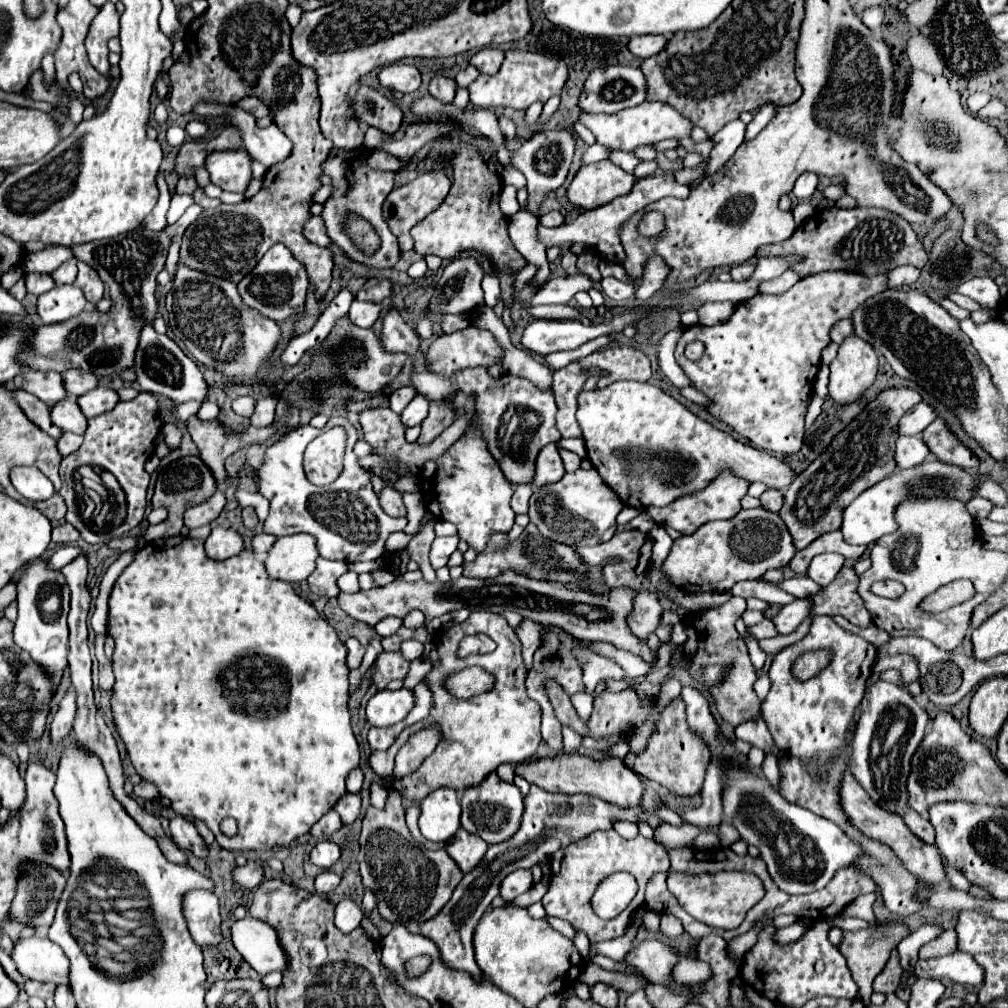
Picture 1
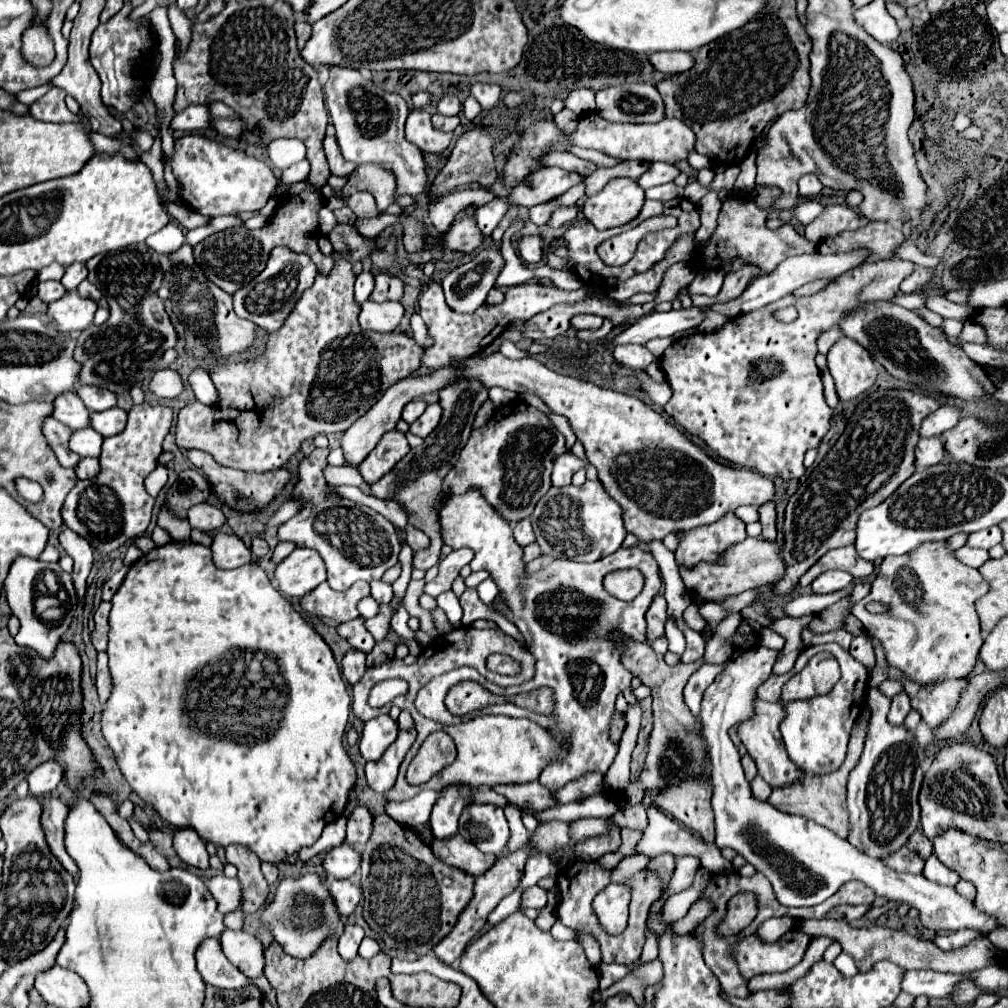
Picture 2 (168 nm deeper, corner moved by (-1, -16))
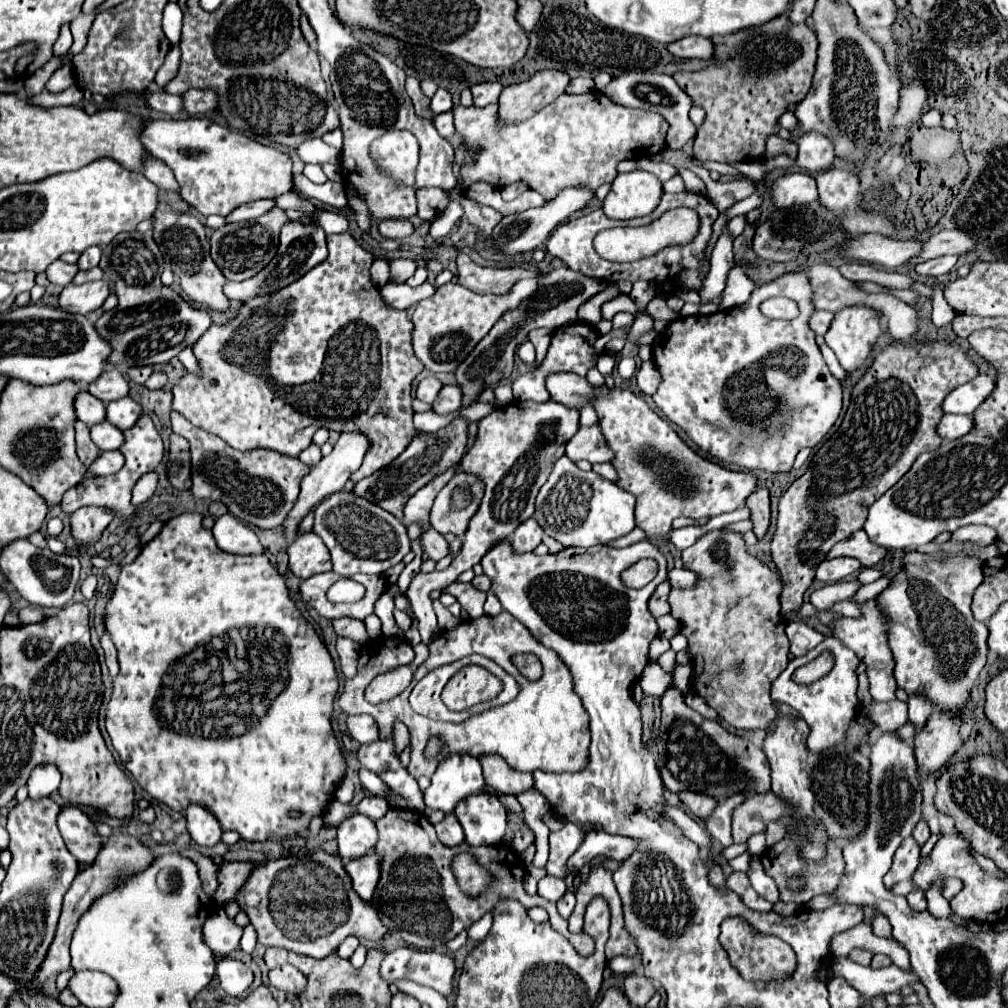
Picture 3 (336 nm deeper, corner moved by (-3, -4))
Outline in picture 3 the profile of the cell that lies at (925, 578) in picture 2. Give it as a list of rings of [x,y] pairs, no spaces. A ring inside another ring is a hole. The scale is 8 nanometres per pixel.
[[[905,552],[905,558],[903,558],[903,568],[899,570],[899,574],[891,580],[889,588],[883,590],[875,602],[879,606],[879,610],[883,612],[883,616],[887,618],[887,626],[889,626],[889,648],[893,652],[893,660],[895,660],[895,678],[897,678],[897,684],[901,688],[905,688],[907,694],[913,694],[913,692],[923,692],[927,694],[929,698],[935,700],[937,704],[937,710],[953,710],[953,708],[961,708],[967,698],[969,698],[969,692],[971,692],[971,686],[977,682],[977,676],[981,672],[981,668],[985,666],[985,660],[987,660],[987,626],[977,622],[971,614],[971,596],[973,596],[973,590],[983,582],[983,572],[981,572],[983,564],[981,560],[977,558],[951,558],[951,560],[945,560],[945,562],[937,562],[937,560],[927,560],[921,556],[921,560],[917,558],[917,552]]]

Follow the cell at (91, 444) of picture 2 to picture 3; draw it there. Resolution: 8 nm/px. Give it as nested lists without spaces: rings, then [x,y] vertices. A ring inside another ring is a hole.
[[[99,422],[91,426],[91,440],[99,450],[119,450],[123,444],[123,432],[109,422]]]

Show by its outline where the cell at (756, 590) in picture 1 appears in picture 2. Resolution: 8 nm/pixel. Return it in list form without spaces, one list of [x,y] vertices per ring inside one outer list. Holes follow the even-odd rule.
[[[847,586],[843,590],[837,590],[833,594],[823,594],[823,596],[817,596],[817,594],[811,594],[811,596],[799,596],[791,602],[787,602],[785,606],[785,612],[789,616],[803,616],[803,614],[819,614],[823,612],[825,608],[833,606],[835,602],[839,602],[841,598],[847,598],[851,596],[853,592],[853,586]]]

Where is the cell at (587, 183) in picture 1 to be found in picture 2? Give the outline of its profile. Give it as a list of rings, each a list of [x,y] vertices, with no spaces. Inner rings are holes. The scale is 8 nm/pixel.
[[[617,178],[611,180],[597,196],[587,198],[583,214],[597,230],[607,230],[637,218],[643,204],[645,190],[631,178]]]

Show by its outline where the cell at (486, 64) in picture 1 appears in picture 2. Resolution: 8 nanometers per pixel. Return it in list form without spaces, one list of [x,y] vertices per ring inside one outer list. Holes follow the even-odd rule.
[[[473,84],[471,96],[481,104],[483,110],[493,110],[499,104],[501,88],[497,84]]]

